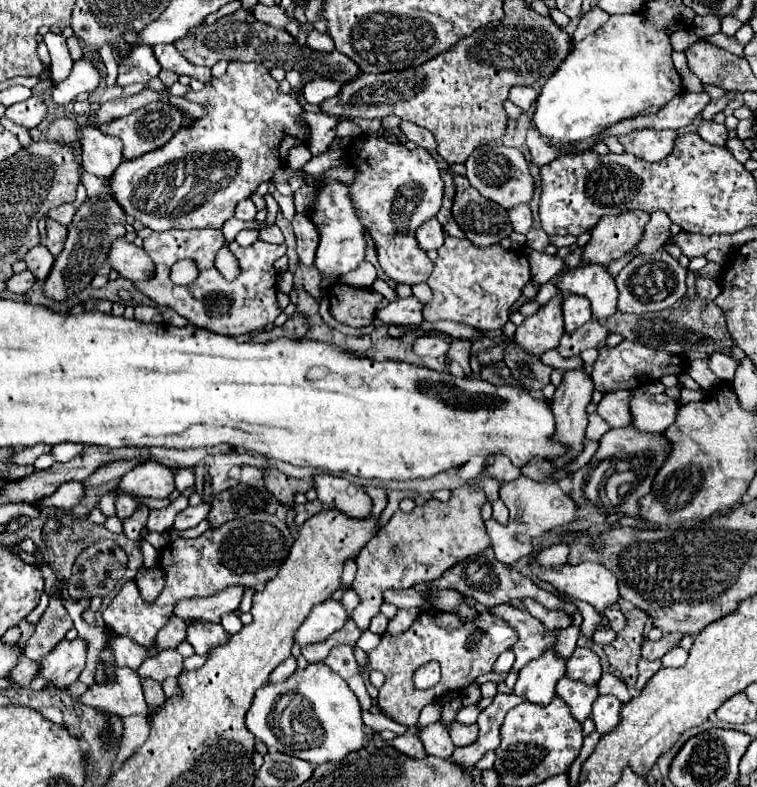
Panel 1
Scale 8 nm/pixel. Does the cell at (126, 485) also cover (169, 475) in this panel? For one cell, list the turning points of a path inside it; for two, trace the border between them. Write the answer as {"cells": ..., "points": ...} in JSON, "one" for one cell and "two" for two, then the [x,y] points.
{"cells":"one","points":[[147,473]]}

